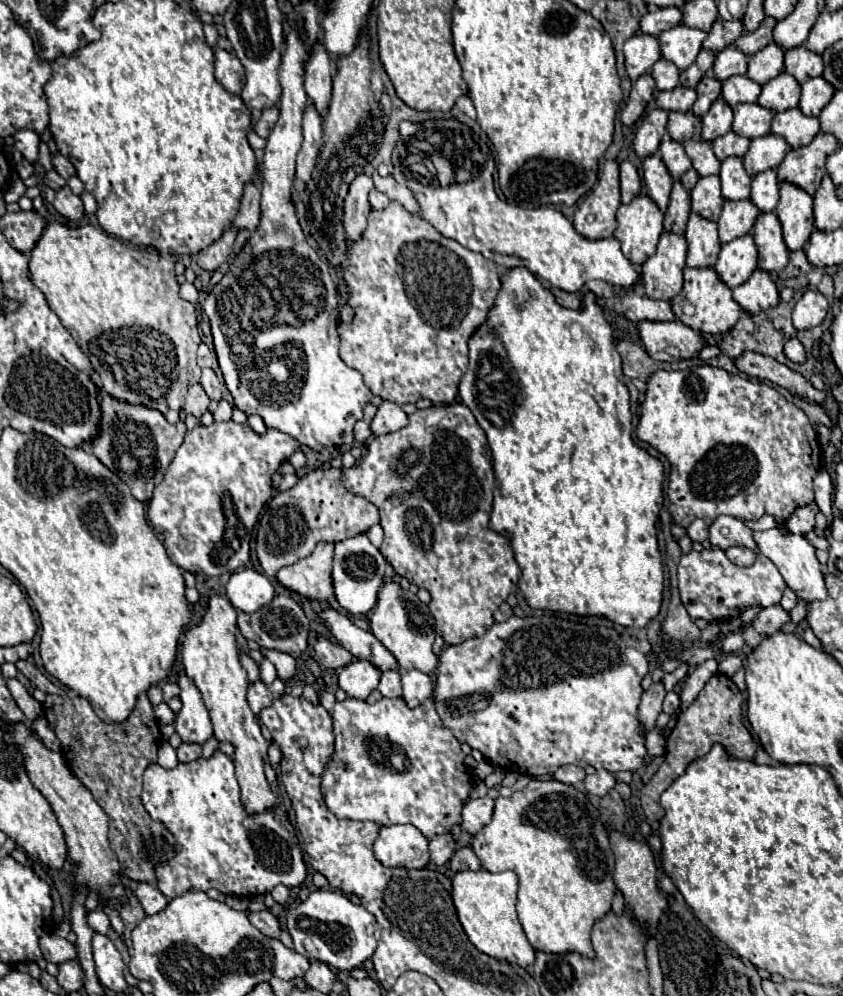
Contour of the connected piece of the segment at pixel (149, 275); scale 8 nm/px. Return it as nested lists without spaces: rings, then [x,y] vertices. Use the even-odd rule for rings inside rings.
[[[48,221],[30,253],[30,275],[32,283],[44,293],[50,309],[88,355],[100,385],[112,397],[132,405],[154,407],[160,413],[184,407],[188,387],[200,381],[200,367],[196,363],[200,333],[194,305],[178,295],[172,261],[160,257],[154,249],[132,249],[94,225],[68,227]]]

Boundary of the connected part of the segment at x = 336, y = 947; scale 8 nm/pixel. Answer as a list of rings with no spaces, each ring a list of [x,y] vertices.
[[[314,891],[306,901],[288,909],[286,931],[294,939],[294,951],[308,959],[322,961],[340,971],[352,971],[370,959],[378,945],[376,919],[362,905],[354,905],[340,891]]]

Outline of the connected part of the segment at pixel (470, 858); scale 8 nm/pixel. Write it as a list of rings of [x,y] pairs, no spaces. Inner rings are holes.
[[[460,847],[460,849],[456,849],[454,857],[450,859],[450,869],[454,873],[466,871],[466,869],[476,871],[476,869],[480,869],[480,859],[476,857],[476,853],[470,847]]]

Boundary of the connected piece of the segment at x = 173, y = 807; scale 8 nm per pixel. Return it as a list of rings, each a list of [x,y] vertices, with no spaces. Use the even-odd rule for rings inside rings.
[[[214,751],[208,759],[198,757],[194,763],[178,763],[174,769],[152,763],[144,771],[142,799],[150,817],[160,819],[176,839],[176,855],[154,867],[156,887],[166,899],[184,891],[208,889],[256,897],[270,893],[280,883],[290,889],[304,883],[302,849],[286,811],[276,805],[264,813],[248,815],[240,801],[234,761],[226,753]]]

